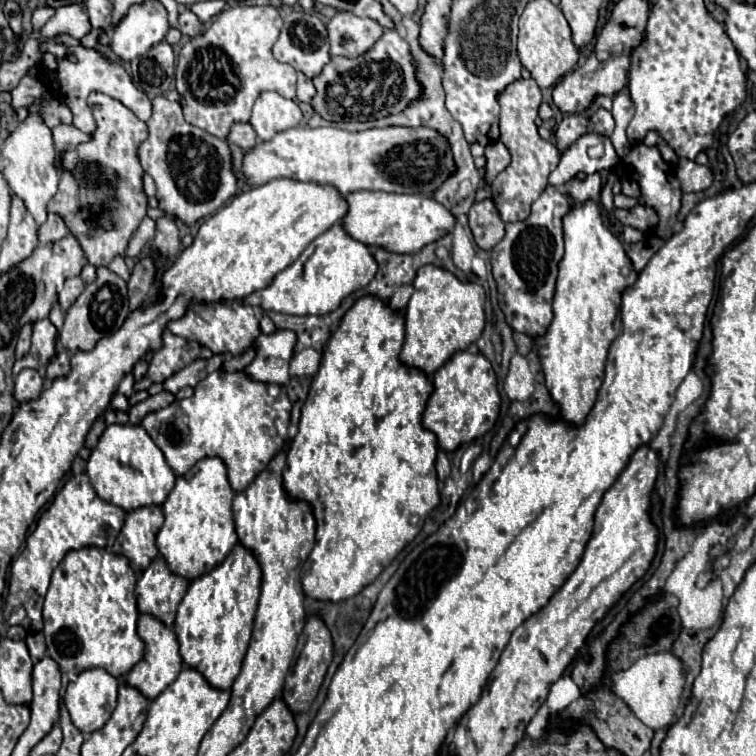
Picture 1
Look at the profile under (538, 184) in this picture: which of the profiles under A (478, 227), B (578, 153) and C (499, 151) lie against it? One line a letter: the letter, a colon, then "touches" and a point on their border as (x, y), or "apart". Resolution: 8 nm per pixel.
A: touches (498, 210)
B: touches (553, 169)
C: touches (510, 159)

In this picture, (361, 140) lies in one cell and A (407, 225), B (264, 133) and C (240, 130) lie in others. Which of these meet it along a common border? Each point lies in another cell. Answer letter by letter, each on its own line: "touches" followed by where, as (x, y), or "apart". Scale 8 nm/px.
A: touches (389, 191)
B: touches (280, 131)
C: touches (252, 148)

